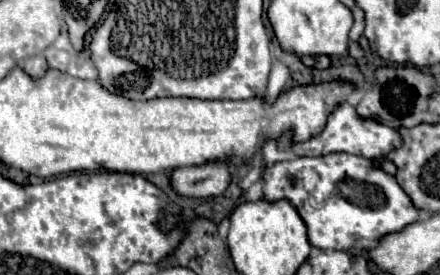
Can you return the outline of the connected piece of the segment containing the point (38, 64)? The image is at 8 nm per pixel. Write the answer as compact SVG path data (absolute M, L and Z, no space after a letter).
M34 56L34 58L24 60L22 68L26 70L26 74L30 74L30 78L42 78L42 74L46 74L48 70L48 64L46 64L46 58Z

